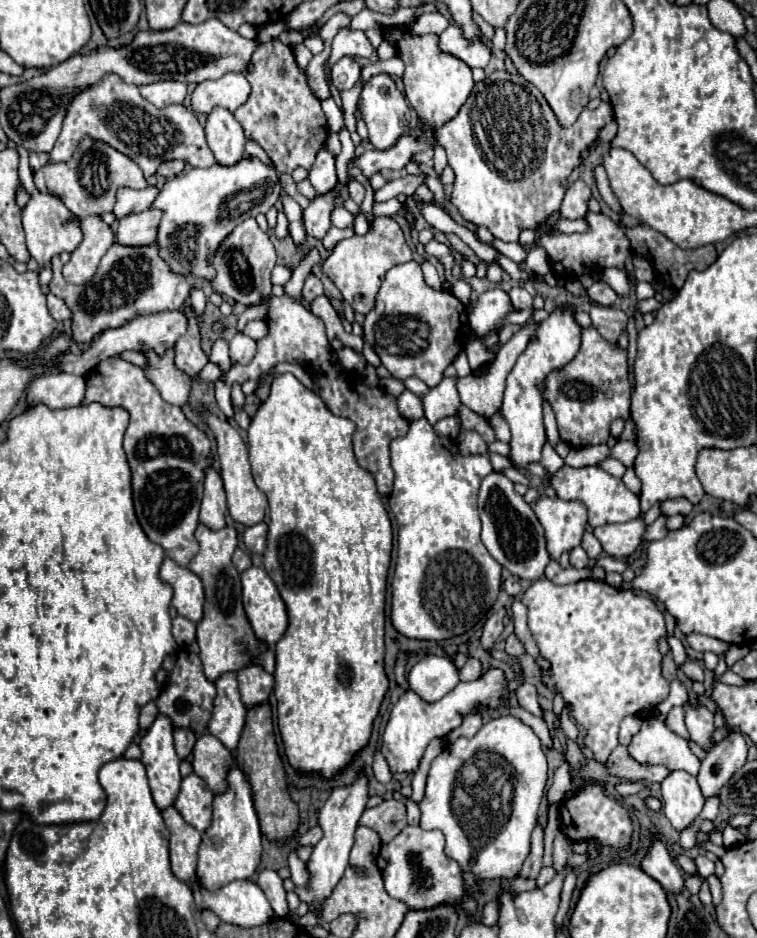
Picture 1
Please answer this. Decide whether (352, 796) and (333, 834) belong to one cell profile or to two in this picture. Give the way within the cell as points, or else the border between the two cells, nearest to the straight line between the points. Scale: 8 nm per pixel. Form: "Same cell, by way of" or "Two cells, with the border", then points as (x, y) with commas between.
Same cell, by way of (352, 819)

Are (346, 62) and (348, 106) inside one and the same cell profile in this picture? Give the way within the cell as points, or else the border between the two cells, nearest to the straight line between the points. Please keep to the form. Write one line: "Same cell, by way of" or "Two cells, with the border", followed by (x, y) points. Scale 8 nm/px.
Two cells, with the border (341, 93), (343, 91), (350, 91), (353, 87), (355, 87), (357, 83), (361, 81)

